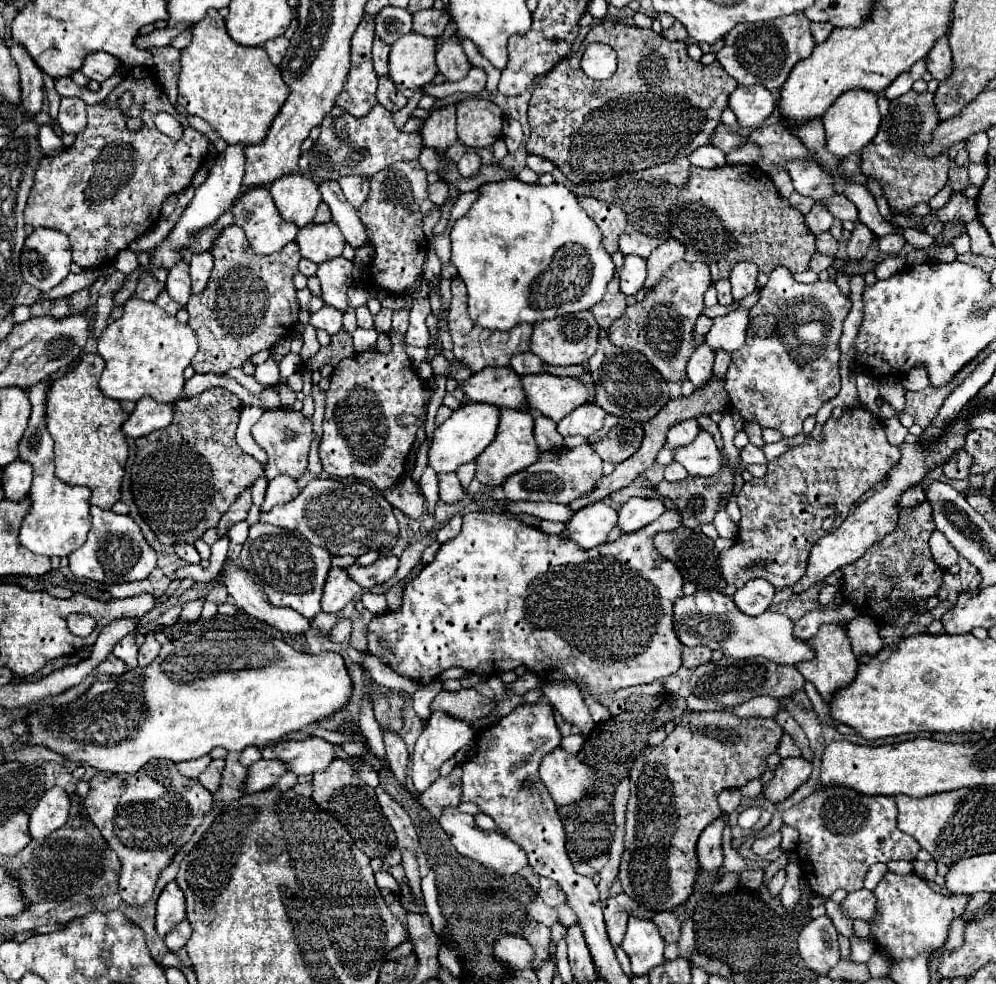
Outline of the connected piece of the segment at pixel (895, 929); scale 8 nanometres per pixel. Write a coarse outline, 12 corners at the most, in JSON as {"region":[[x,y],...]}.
{"region":[[915,873],[875,889],[873,941],[895,961],[939,949],[971,895]]}

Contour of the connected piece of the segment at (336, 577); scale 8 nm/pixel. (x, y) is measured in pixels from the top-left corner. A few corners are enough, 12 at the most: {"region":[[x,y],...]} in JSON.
{"region":[[331,567],[323,587],[323,611],[341,611],[361,587]]}

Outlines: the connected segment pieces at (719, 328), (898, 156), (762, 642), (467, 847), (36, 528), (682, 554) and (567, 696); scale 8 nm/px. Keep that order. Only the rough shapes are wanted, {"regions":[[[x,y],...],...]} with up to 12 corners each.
{"regions":[[[749,309],[713,319],[705,341],[727,353],[745,343]],[[933,93],[889,103],[861,171],[891,211],[947,183],[947,151],[923,155],[939,115]],[[719,591],[675,601],[681,645],[795,665],[815,657],[789,617],[749,617]],[[445,807],[439,825],[457,853],[495,873],[527,865],[519,845]],[[49,381],[27,391],[19,459],[31,463],[23,547],[69,557],[91,529],[91,489],[55,477]],[[681,525],[655,549],[697,589],[725,589],[713,539]],[[541,685],[561,717],[593,729],[589,709],[577,685]]]}

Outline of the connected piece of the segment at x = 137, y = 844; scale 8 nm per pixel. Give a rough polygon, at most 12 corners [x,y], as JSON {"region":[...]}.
{"region":[[175,763],[93,775],[83,805],[139,907],[213,797]]}

